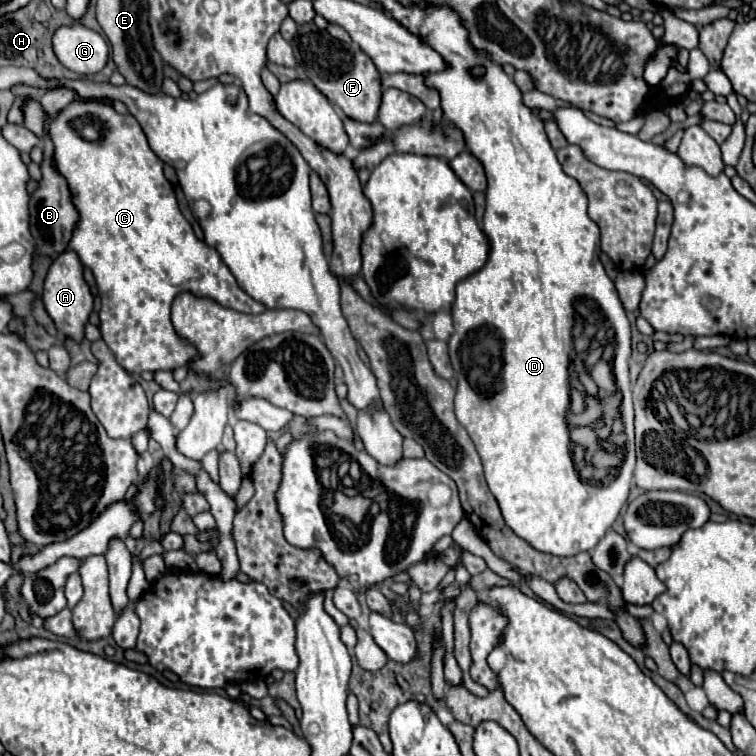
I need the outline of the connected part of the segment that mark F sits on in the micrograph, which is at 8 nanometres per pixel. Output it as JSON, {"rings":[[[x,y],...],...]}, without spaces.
{"rings":[[[315,22],[299,24],[297,34],[291,42],[299,66],[307,78],[349,118],[359,122],[375,122],[381,104],[381,76],[371,58],[355,44],[333,38],[327,30],[319,30]]]}

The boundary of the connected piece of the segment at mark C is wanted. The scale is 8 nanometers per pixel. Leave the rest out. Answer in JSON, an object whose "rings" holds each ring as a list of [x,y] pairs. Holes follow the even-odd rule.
{"rings":[[[73,100],[57,118],[51,120],[49,136],[55,144],[53,156],[57,170],[69,180],[73,202],[81,216],[69,248],[79,256],[83,266],[91,268],[95,276],[101,296],[101,336],[127,372],[141,374],[145,370],[175,370],[193,358],[195,348],[187,344],[187,340],[179,338],[171,322],[171,306],[175,296],[181,292],[211,298],[225,308],[245,314],[261,314],[267,310],[265,304],[253,300],[237,286],[219,254],[195,236],[191,224],[177,206],[173,186],[163,176],[163,162],[149,148],[143,128],[135,116],[119,114],[105,102]],[[81,128],[101,128],[99,140],[87,140],[81,134]]]}

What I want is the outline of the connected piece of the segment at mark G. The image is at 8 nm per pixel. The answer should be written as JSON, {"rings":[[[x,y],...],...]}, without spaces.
{"rings":[[[83,24],[59,28],[53,36],[53,50],[63,66],[81,76],[93,76],[109,62],[109,46],[103,36]]]}

